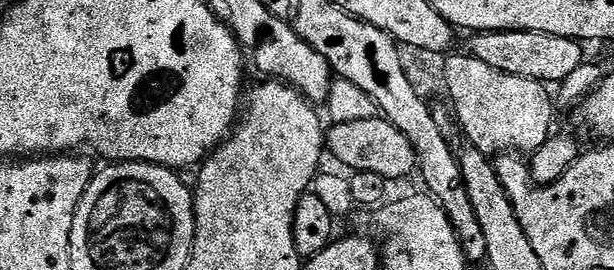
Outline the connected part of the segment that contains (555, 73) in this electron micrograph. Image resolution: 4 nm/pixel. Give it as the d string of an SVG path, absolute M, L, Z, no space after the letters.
M496 30L493 32L478 32L473 35L470 42L468 54L476 60L482 60L485 64L491 65L492 68L500 72L510 73L512 76L528 77L529 80L536 80L545 84L562 84L566 77L572 75L576 68L584 63L582 56L581 41L572 38L561 38L551 34L541 34L531 30Z

